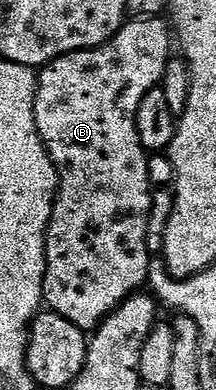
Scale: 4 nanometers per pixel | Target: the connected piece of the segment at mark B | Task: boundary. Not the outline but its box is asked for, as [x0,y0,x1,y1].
[36,19,174,334]

